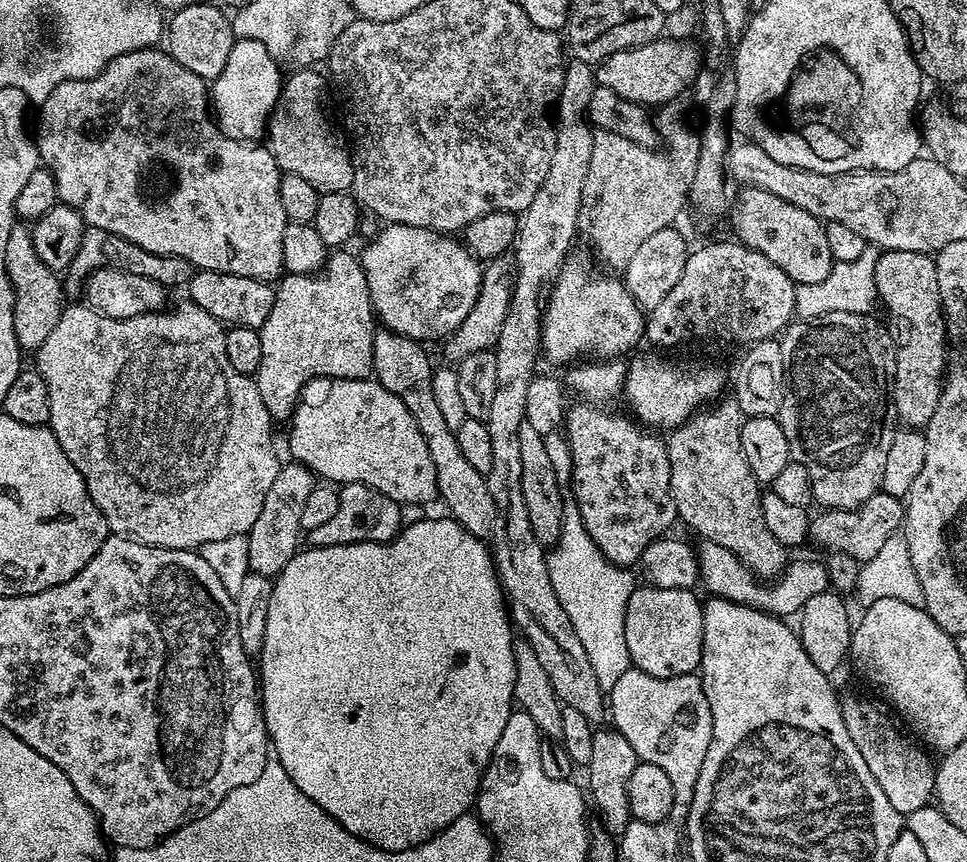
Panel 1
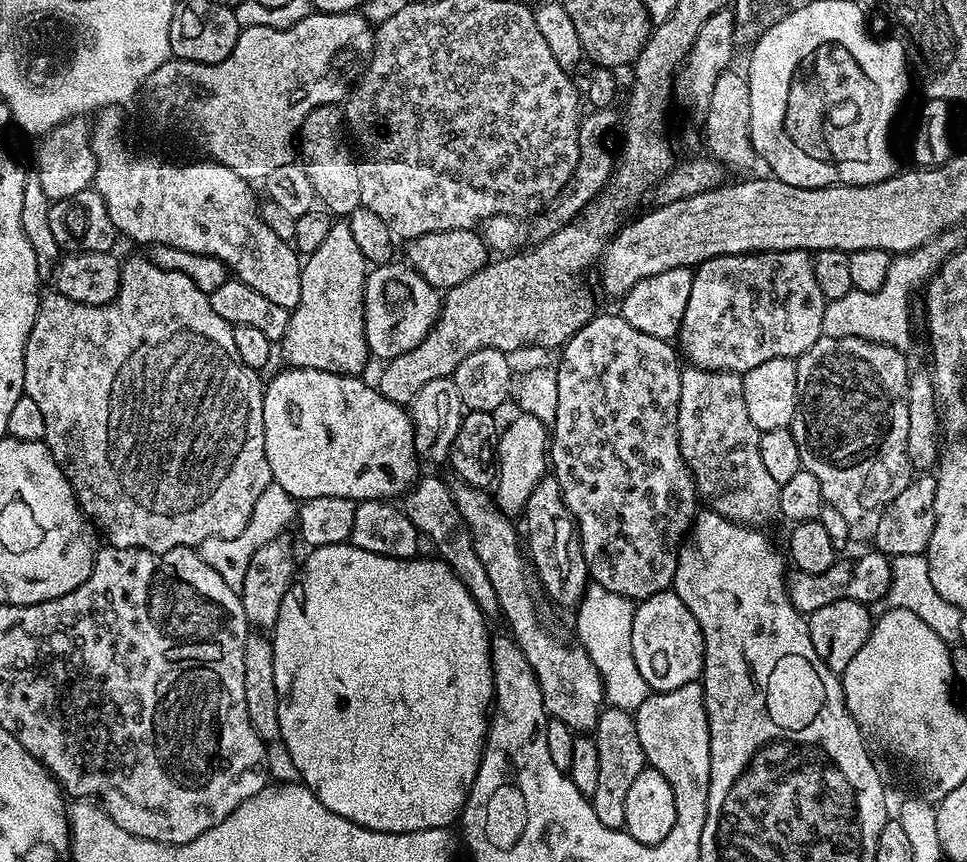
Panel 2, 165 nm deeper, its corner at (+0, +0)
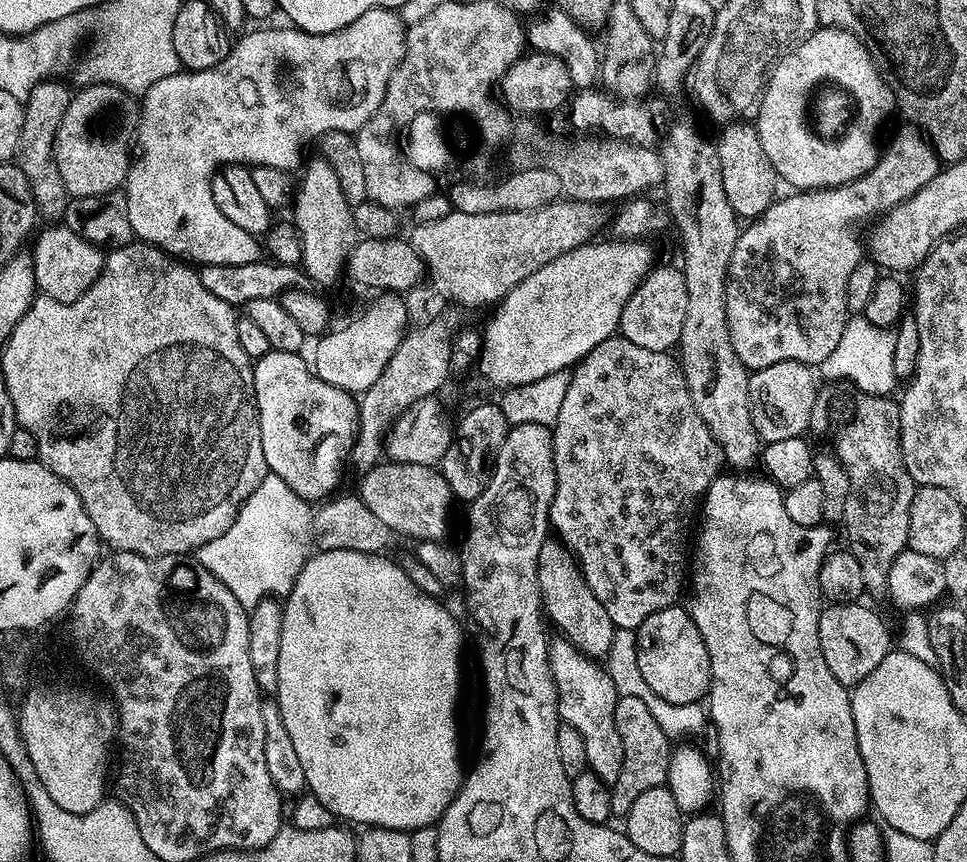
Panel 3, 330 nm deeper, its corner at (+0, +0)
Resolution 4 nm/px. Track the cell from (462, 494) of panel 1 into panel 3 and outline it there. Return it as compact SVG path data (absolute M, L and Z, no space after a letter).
M552 638L548 641L548 661L550 674L556 687L556 705L560 719L565 724L574 726L582 734L586 745L586 762L588 771L595 774L604 785L611 786L622 774L622 738L614 726L614 706L618 693L610 678L607 667L600 668L593 657L582 654L570 641L563 638Z

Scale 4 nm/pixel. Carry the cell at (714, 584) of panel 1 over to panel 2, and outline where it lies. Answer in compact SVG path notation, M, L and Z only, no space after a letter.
M871 550L857 560L837 559L822 574L806 574L789 571L786 576L786 591L790 602L801 614L811 614L822 610L822 606L830 606L830 602L853 600L859 604L875 605L875 600L883 601L892 584L892 565L889 557L879 550Z

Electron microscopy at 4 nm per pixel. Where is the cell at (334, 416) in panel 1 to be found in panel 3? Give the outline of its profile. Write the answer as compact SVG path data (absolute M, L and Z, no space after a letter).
M267 352L252 365L254 394L262 434L262 454L266 454L269 473L282 478L282 482L286 482L286 486L290 486L290 490L302 499L320 502L337 491L335 488L339 486L340 475L349 463L351 448L359 430L360 409L353 393L330 386L330 382L322 382L304 358L299 352Z

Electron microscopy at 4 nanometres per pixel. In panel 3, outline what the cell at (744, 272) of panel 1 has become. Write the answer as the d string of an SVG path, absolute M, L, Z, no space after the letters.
M907 122L901 123L901 125L901 128L893 134L892 141L885 148L883 145L882 151L877 155L876 164L869 172L833 188L796 190L791 193L793 196L781 195L773 200L772 205L764 211L763 216L753 219L749 223L752 225L749 228L747 225L741 231L738 242L734 242L734 254L730 254L730 264L725 278L726 322L730 332L730 346L734 346L734 354L738 354L738 358L748 369L755 370L766 366L774 366L774 362L798 362L809 366L819 366L826 358L830 358L831 351L838 344L838 338L842 336L842 330L850 319L850 313L846 306L846 282L850 280L850 273L854 270L854 266L858 266L866 256L866 244L862 236L860 240L860 227L868 223L868 225L871 225L874 218L890 211L894 206L906 202L906 198L918 194L918 190L922 190L922 186L926 186L926 182L934 179L940 173L942 167L928 137L919 128Z

